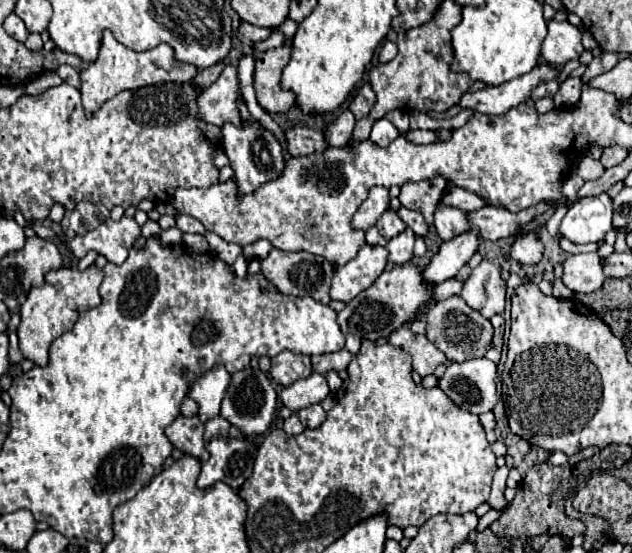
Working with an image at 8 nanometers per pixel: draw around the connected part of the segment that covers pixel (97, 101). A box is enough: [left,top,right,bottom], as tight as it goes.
[81,31,197,117]

